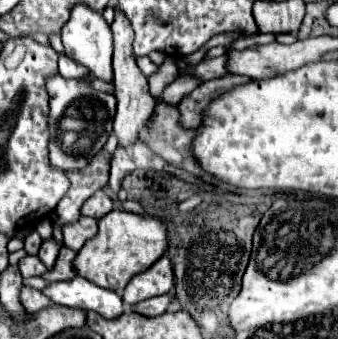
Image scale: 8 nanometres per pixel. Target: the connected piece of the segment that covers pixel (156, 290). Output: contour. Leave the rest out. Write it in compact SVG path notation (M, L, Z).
M162 256L158 262L154 262L146 272L140 272L130 280L126 286L122 300L128 306L134 306L142 300L160 296L160 294L170 294L174 290L174 270L172 262Z

